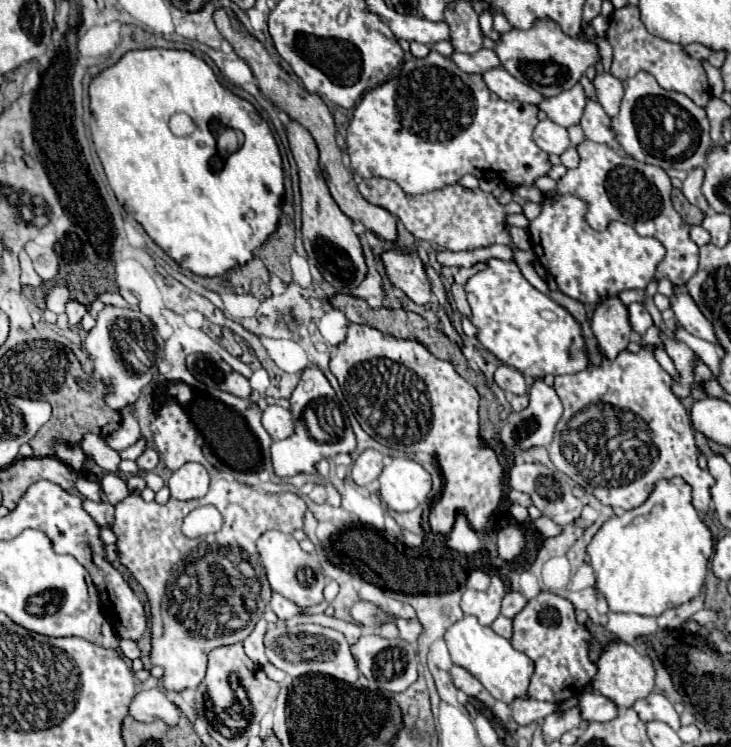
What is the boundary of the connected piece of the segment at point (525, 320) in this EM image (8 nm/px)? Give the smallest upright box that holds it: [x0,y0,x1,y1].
[466,259,589,377]

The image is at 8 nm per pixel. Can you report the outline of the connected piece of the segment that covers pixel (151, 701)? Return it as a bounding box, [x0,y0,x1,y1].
[130,689,178,725]

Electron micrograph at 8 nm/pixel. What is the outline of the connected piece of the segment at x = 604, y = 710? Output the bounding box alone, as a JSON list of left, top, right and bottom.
[580,693,618,721]

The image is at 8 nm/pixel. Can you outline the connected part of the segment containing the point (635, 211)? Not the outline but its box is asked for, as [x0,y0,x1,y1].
[548,141,698,287]

